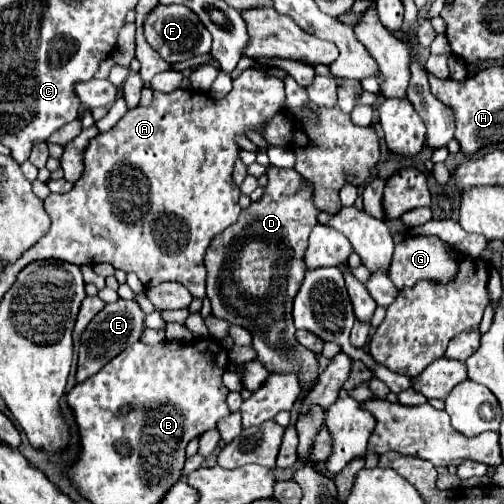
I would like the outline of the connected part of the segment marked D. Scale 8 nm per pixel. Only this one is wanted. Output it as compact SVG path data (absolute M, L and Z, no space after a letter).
M268 166L266 176L268 184L264 188L264 196L250 208L242 210L238 222L220 232L208 246L208 252L204 256L206 296L212 304L212 314L216 318L222 318L230 324L238 324L252 334L252 346L258 352L258 360L270 372L296 372L300 374L302 386L312 388L318 380L318 360L316 354L300 346L294 336L296 328L292 322L292 300L306 274L304 252L308 246L308 236L318 224L316 216L320 214L320 210L312 202L312 188L306 184L306 180L300 180L296 170Z

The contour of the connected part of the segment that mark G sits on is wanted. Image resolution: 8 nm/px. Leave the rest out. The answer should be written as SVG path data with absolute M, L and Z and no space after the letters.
M414 236L404 240L394 248L394 256L389 267L389 276L399 290L410 288L421 280L434 280L434 282L450 282L456 276L458 264L456 254L448 244L444 244L436 236Z

